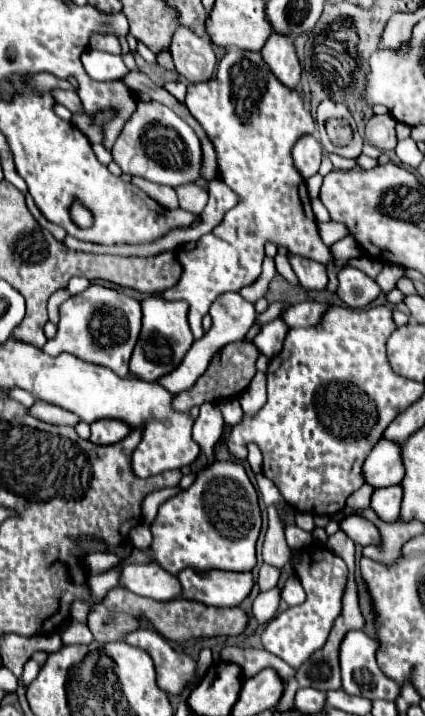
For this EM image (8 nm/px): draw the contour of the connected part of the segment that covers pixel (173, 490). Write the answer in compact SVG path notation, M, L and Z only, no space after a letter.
M170 487L170 489L160 489L160 491L154 491L150 493L144 503L142 503L142 519L145 523L152 523L156 519L156 513L160 509L160 505L170 499L172 495L176 495L180 489L178 487Z

